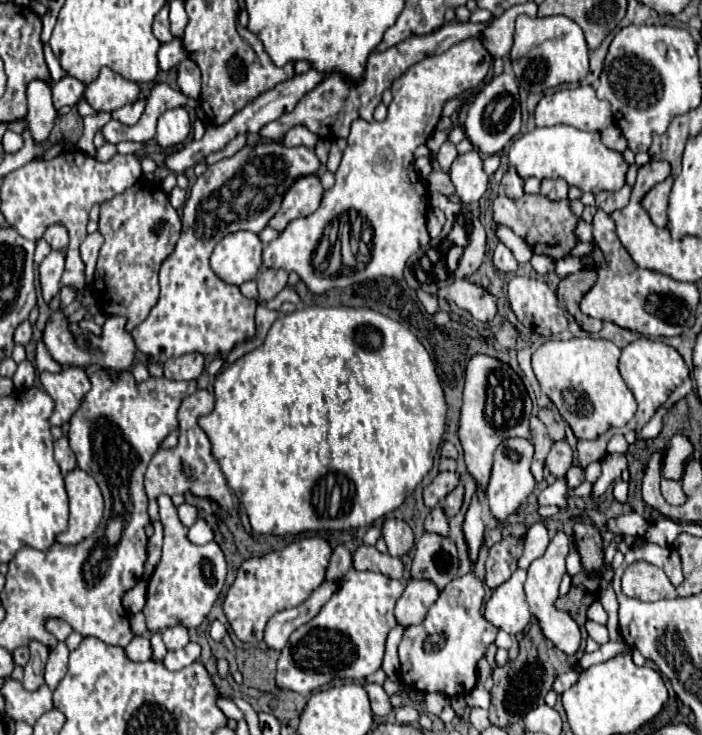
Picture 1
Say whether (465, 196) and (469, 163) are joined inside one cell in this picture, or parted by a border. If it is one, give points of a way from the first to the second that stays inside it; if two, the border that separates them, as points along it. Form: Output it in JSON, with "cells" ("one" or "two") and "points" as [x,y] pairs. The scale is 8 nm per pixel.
{"cells":"one","points":[[474,169]]}

